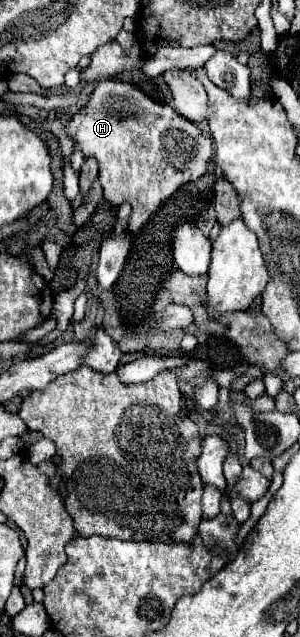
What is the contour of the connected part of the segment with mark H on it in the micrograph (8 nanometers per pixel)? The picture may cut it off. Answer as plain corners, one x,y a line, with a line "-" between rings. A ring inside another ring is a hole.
114,79
96,85
88,105
74,115
66,129
86,157
98,159
104,197
114,205
132,205
130,233
138,233
178,187
202,177
214,157
212,139
198,125
178,115
170,105
154,103
130,83

